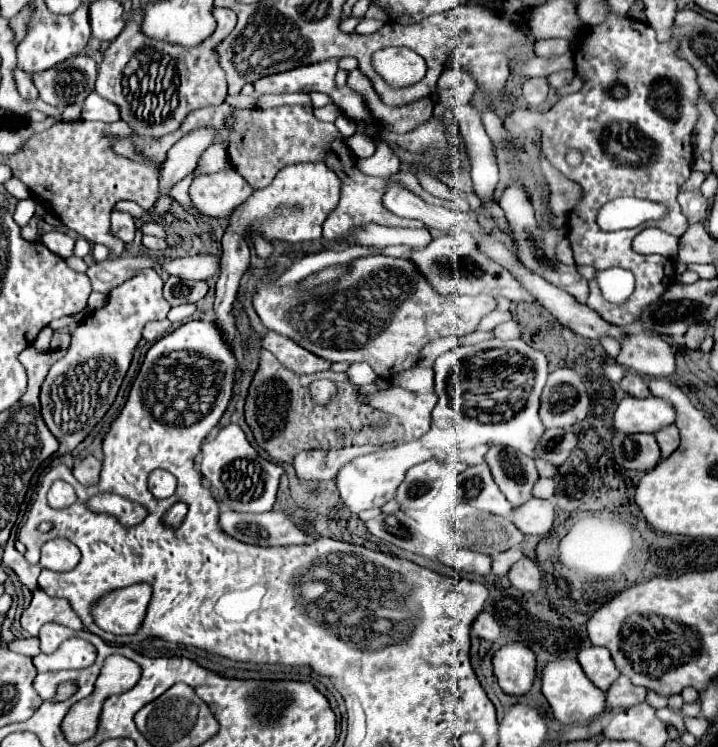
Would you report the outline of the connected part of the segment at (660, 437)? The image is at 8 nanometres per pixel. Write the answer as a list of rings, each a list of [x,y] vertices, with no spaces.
[[[665,427],[663,431],[655,433],[655,439],[661,447],[661,457],[667,459],[679,447],[679,429],[677,427]]]

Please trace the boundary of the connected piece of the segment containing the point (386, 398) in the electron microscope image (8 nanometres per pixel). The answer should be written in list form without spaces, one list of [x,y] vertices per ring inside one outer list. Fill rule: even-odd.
[[[391,387],[385,391],[379,391],[375,395],[361,395],[365,403],[371,403],[371,407],[381,409],[389,415],[395,415],[401,419],[403,427],[407,429],[409,439],[419,439],[423,431],[417,429],[429,429],[431,425],[431,409],[437,403],[437,395],[423,395],[423,393],[411,393],[399,387]],[[409,407],[417,407],[417,415],[409,415]]]

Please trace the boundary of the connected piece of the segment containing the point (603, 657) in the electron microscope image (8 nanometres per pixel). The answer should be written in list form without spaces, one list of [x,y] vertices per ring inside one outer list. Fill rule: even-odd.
[[[583,647],[577,655],[585,675],[601,689],[607,691],[609,685],[621,675],[605,647]]]

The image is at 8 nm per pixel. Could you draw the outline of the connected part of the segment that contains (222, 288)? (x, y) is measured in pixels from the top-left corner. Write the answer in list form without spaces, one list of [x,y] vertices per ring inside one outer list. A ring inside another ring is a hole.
[[[323,161],[315,163],[297,163],[287,165],[275,175],[275,179],[263,187],[255,189],[251,193],[251,199],[247,199],[243,205],[239,205],[231,219],[229,227],[223,235],[223,253],[221,253],[221,273],[217,281],[217,293],[215,293],[215,321],[219,323],[221,331],[229,339],[229,343],[235,339],[235,321],[231,317],[231,305],[237,299],[239,281],[243,273],[249,269],[249,235],[259,233],[263,237],[273,239],[271,235],[279,229],[279,241],[289,243],[303,243],[303,241],[319,241],[321,239],[321,225],[327,219],[327,215],[337,207],[341,197],[341,179],[337,173],[327,167]]]

